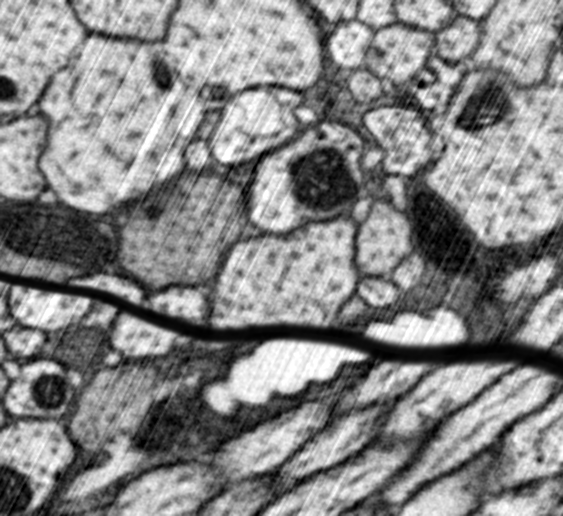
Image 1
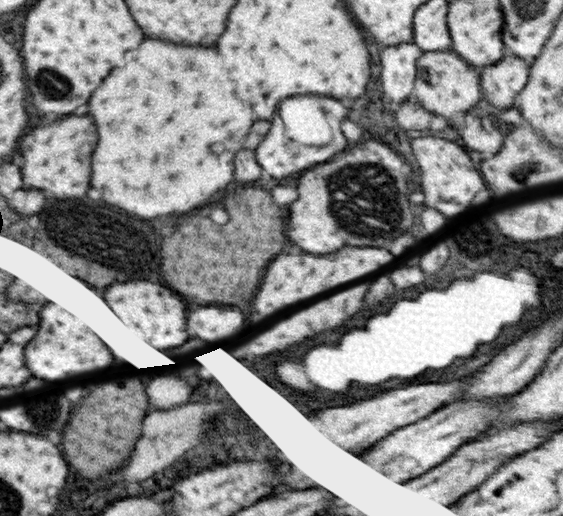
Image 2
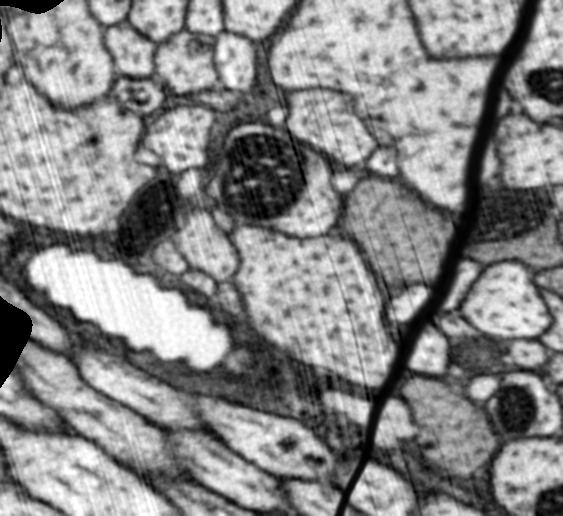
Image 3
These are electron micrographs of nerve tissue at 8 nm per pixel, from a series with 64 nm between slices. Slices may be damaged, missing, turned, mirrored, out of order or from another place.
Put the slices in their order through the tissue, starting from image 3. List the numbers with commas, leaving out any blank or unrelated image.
3, 2, 1

